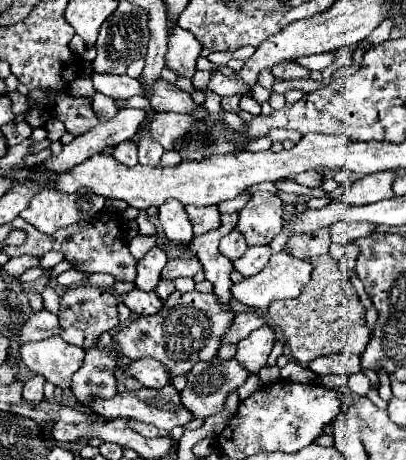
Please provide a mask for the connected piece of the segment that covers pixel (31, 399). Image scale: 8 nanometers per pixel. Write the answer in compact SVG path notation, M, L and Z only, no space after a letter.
M34 376L34 378L30 378L26 384L24 384L24 388L22 388L22 398L28 402L28 404L36 404L36 402L40 402L42 398L44 398L44 390L42 390L42 386L44 386L44 378L42 376Z

